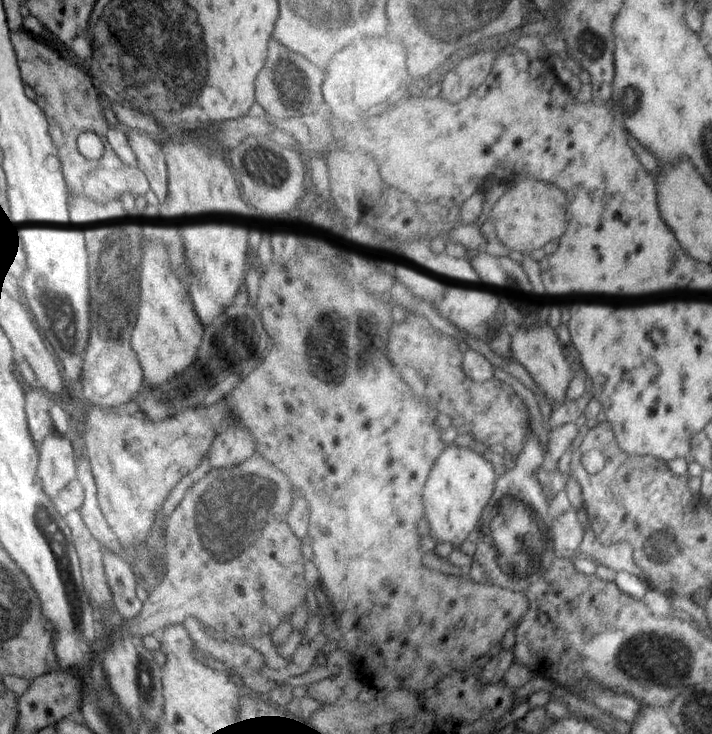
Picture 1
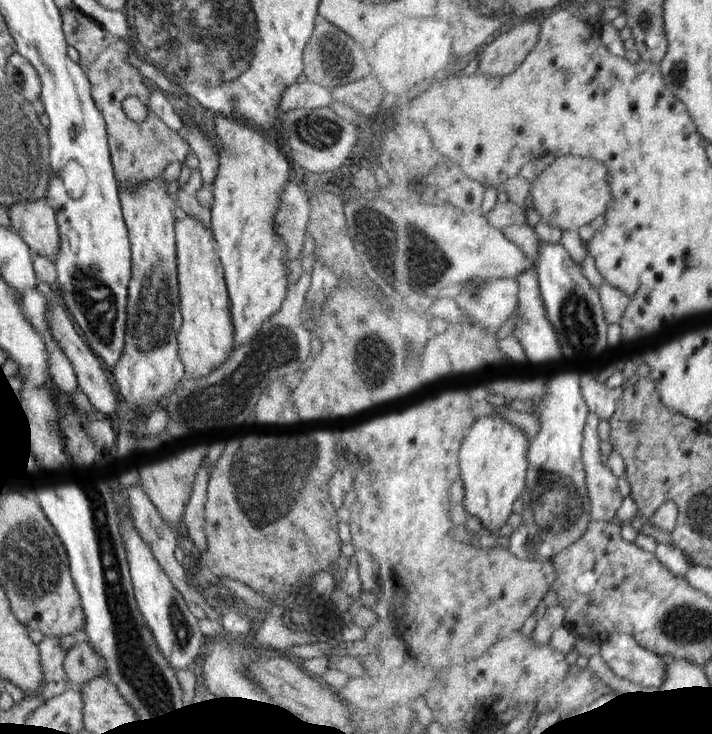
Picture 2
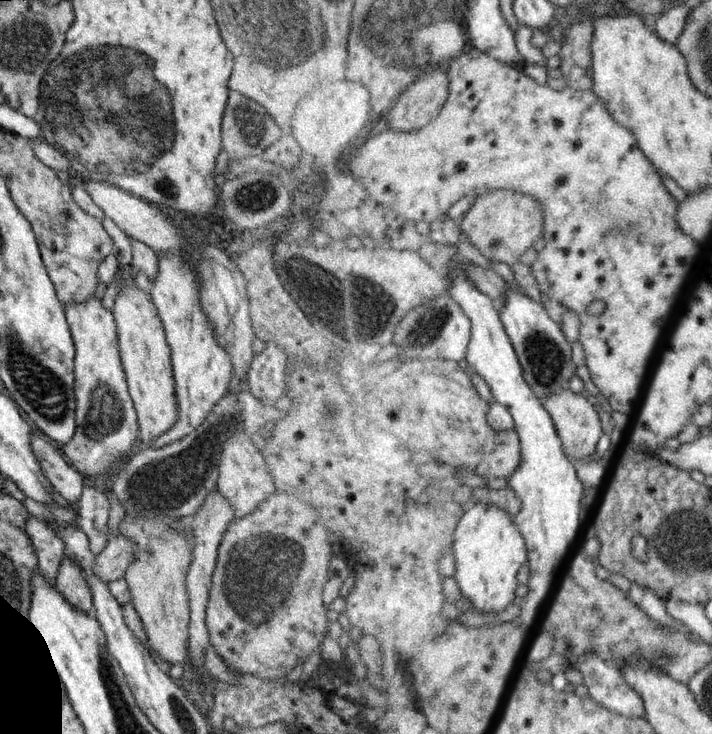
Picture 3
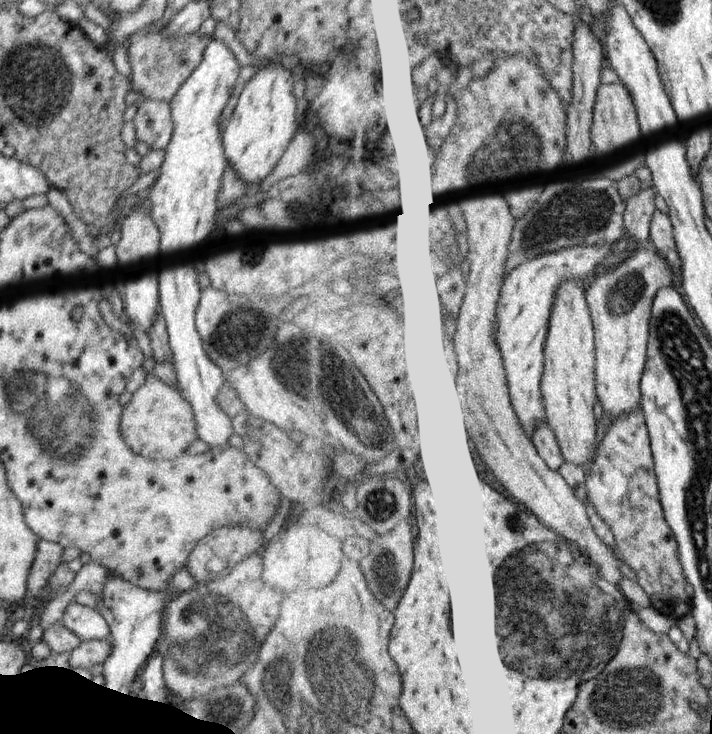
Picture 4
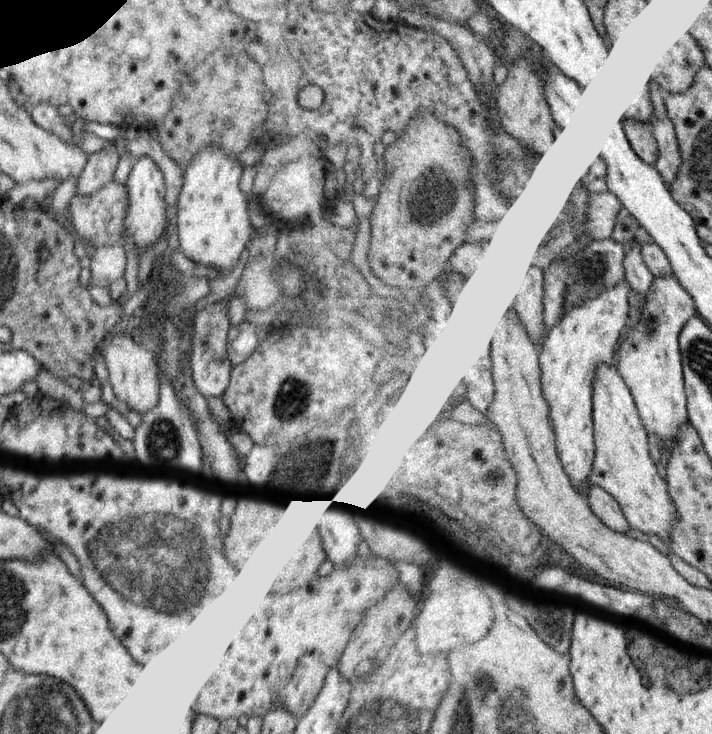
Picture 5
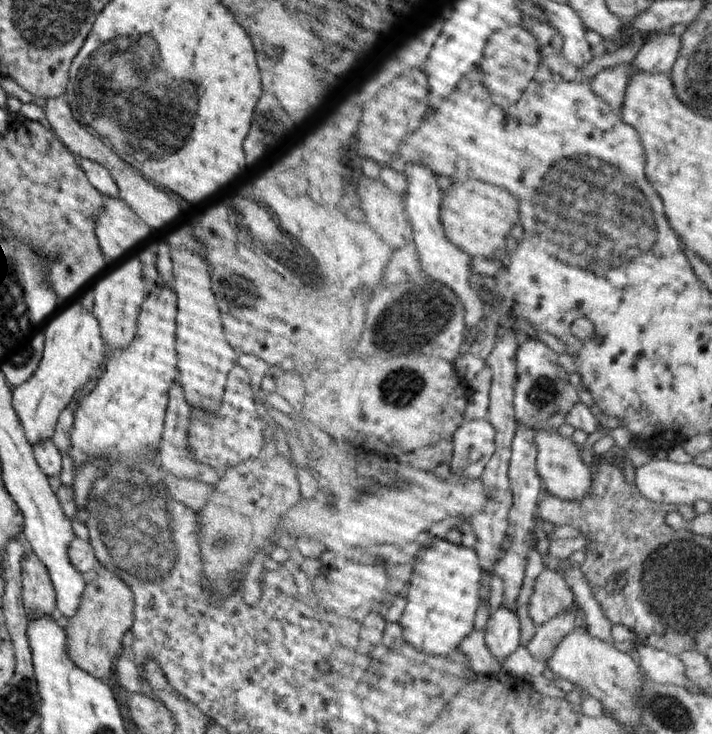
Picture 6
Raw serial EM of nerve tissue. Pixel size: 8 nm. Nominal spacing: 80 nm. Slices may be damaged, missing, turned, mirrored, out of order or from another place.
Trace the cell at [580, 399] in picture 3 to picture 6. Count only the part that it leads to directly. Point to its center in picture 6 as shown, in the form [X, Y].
[559, 460]

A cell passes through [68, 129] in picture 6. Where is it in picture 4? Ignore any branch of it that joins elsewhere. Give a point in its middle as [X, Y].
[484, 406]

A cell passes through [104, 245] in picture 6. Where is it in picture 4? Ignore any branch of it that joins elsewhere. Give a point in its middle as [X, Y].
[569, 394]

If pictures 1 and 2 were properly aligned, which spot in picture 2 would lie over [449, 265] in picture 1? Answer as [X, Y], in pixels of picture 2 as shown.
[500, 245]

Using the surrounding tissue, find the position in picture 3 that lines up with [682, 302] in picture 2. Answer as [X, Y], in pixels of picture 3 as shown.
[642, 310]

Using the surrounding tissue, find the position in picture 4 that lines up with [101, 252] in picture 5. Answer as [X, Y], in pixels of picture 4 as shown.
[153, 110]

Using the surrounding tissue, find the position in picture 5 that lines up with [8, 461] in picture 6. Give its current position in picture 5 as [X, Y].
[689, 239]

